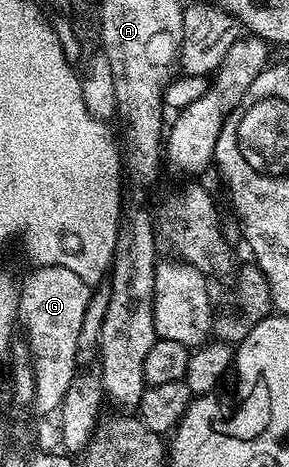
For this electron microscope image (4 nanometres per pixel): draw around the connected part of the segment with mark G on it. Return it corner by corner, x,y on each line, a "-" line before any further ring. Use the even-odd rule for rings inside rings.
39,266
20,283
21,299
17,312
20,325
25,325
24,337
32,354
35,374
34,411
49,414
60,411
69,385
79,374
76,360
79,330
83,326
84,312
88,308
91,288
71,268

